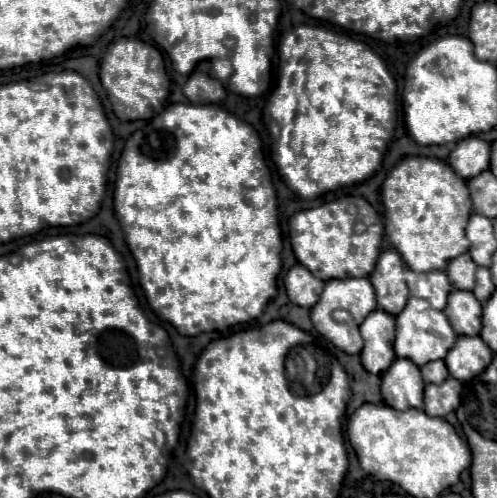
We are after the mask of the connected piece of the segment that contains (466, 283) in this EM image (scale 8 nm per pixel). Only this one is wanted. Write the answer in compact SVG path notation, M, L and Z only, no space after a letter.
M468 253L452 259L448 269L446 269L446 275L450 277L452 287L454 289L466 289L466 291L474 289L474 283L476 283L474 273L476 273L476 263L472 261L472 257Z

